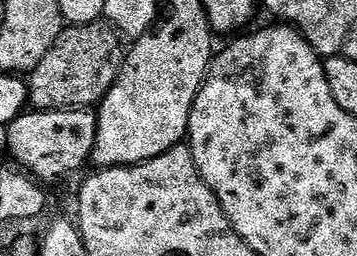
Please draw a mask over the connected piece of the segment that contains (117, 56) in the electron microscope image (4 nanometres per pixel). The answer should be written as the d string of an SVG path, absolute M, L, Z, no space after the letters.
M108 21L66 26L55 41L55 45L51 45L49 52L43 57L43 61L39 61L39 65L28 72L28 106L39 111L58 111L64 107L92 108L100 104L101 98L109 92L111 85L117 80L117 72L121 70L123 62L121 42L122 36Z

